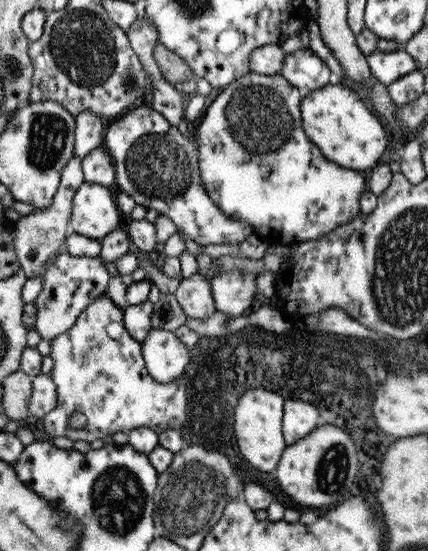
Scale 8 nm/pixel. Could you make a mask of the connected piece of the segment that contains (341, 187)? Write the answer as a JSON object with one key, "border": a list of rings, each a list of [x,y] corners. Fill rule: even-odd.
{"border":[[[249,74],[239,77],[232,81],[227,87],[224,87],[219,94],[213,99],[210,105],[205,109],[201,122],[197,125],[195,131],[197,151],[198,151],[198,170],[199,177],[202,183],[202,188],[205,193],[211,198],[211,201],[217,205],[217,209],[223,215],[245,221],[252,228],[252,233],[255,234],[267,247],[275,247],[276,245],[284,247],[294,247],[302,240],[314,240],[321,237],[329,230],[335,229],[338,225],[346,224],[352,220],[355,215],[359,215],[359,196],[366,187],[366,171],[355,171],[353,169],[345,169],[339,167],[336,163],[327,161],[321,155],[321,152],[305,135],[300,122],[299,104],[303,92],[296,87],[289,85],[285,78],[279,74],[267,76],[262,74]]]}

